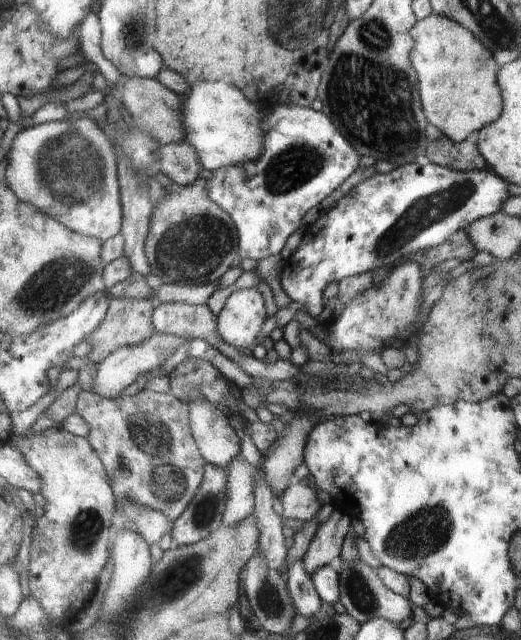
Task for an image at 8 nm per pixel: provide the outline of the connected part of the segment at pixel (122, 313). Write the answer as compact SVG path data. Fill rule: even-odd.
M113 298L108 302L108 310L103 323L86 340L91 347L86 359L99 366L102 360L107 359L118 348L137 346L145 342L156 330L152 321L153 314L155 314L155 308L150 299Z

